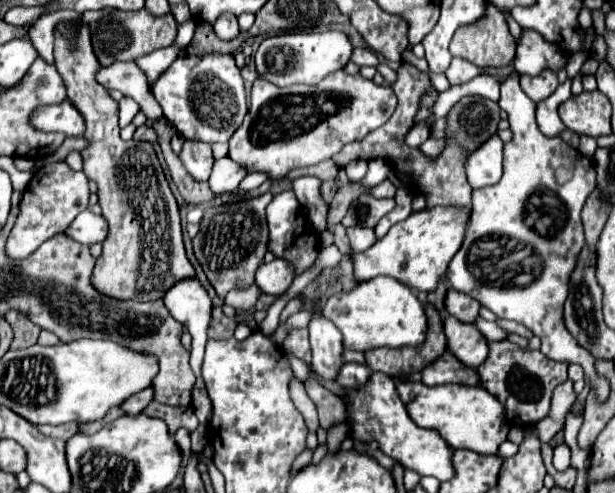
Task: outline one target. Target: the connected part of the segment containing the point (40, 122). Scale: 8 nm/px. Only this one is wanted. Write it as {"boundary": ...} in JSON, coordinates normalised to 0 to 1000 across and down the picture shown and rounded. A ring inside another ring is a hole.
{"boundary":[[[111,203],[85,215],[62,215],[49,247],[59,264],[68,268],[101,268],[107,276],[137,272],[137,243]]]}

